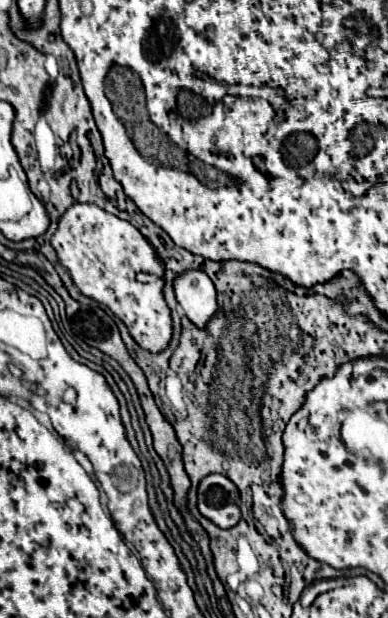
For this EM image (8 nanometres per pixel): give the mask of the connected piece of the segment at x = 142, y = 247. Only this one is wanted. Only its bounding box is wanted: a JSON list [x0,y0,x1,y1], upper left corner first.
[51,202,173,352]

